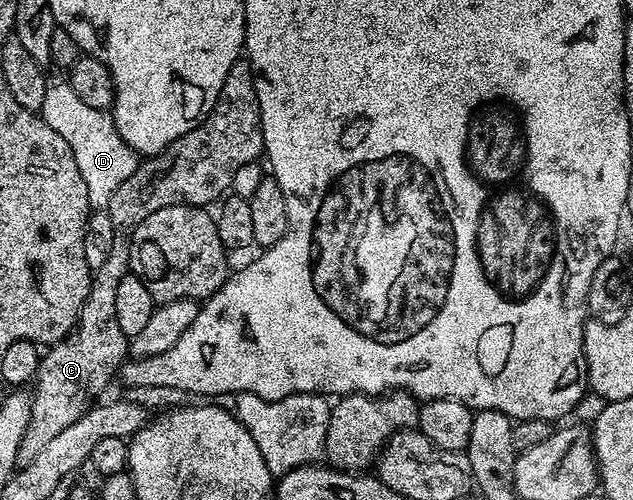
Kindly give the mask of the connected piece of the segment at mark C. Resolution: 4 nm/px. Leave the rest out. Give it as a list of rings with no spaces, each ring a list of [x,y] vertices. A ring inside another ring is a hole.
[[[239,59],[232,63],[232,71],[228,71],[228,79],[224,79],[224,87],[209,115],[164,151],[147,156],[116,187],[108,210],[114,228],[112,252],[100,268],[93,270],[88,299],[84,299],[74,332],[42,353],[38,375],[32,382],[34,393],[30,397],[28,427],[19,447],[19,466],[32,463],[55,435],[60,435],[64,427],[72,427],[80,415],[89,411],[128,360],[128,339],[116,320],[116,291],[120,279],[128,276],[130,237],[134,228],[164,207],[213,206],[229,190],[236,170],[244,167],[244,163],[258,161],[263,153],[262,116],[254,72],[249,60]]]

